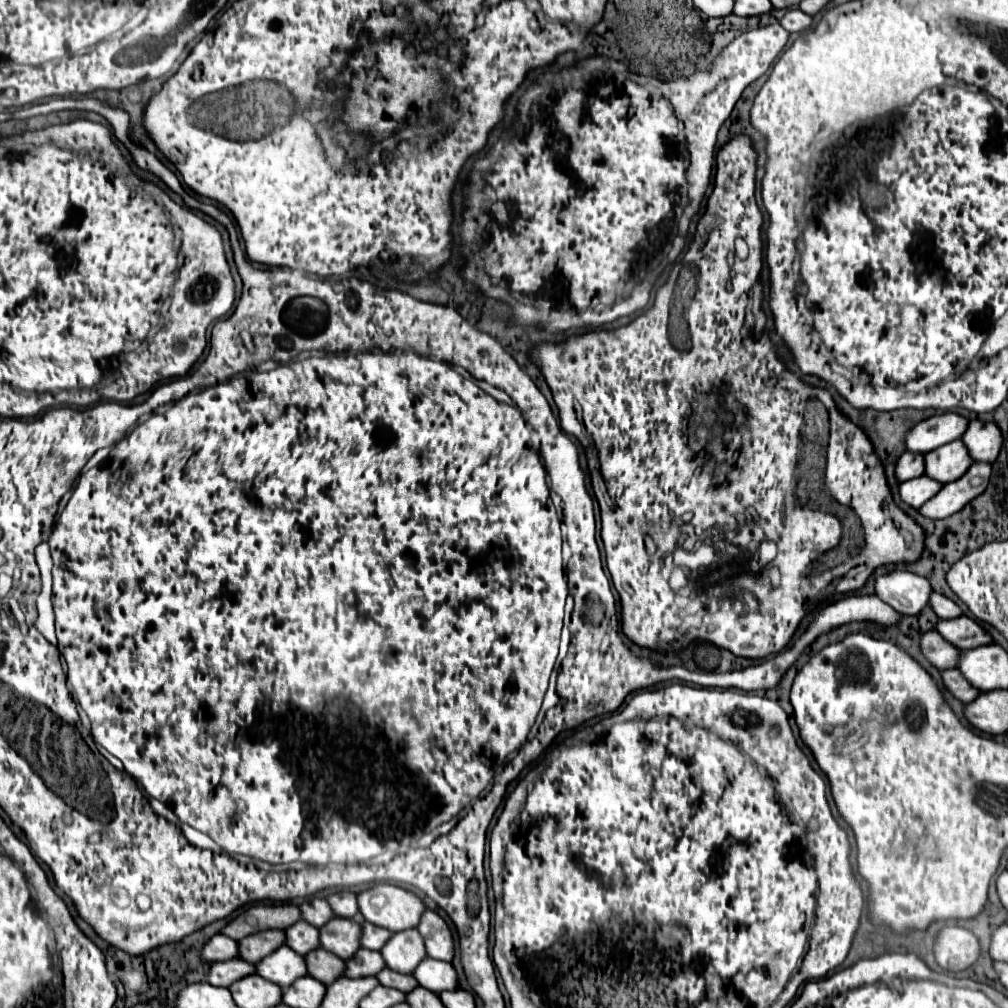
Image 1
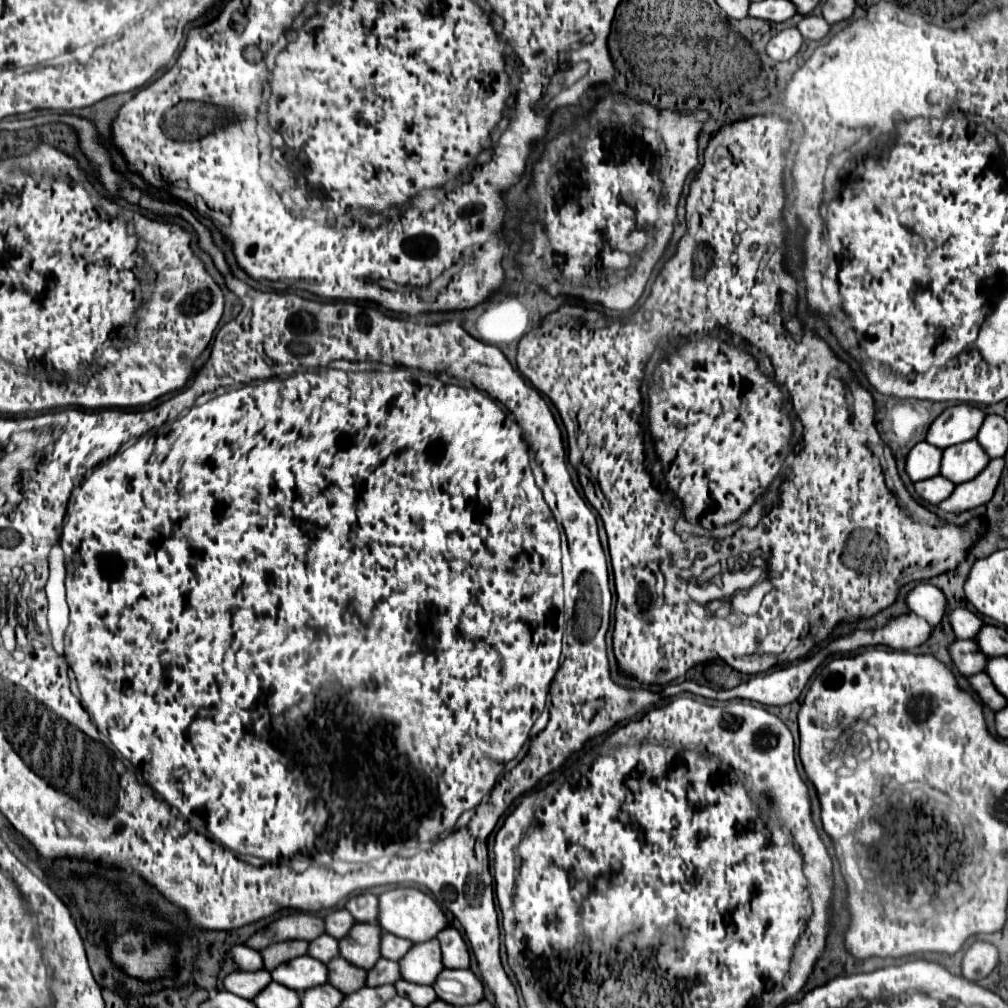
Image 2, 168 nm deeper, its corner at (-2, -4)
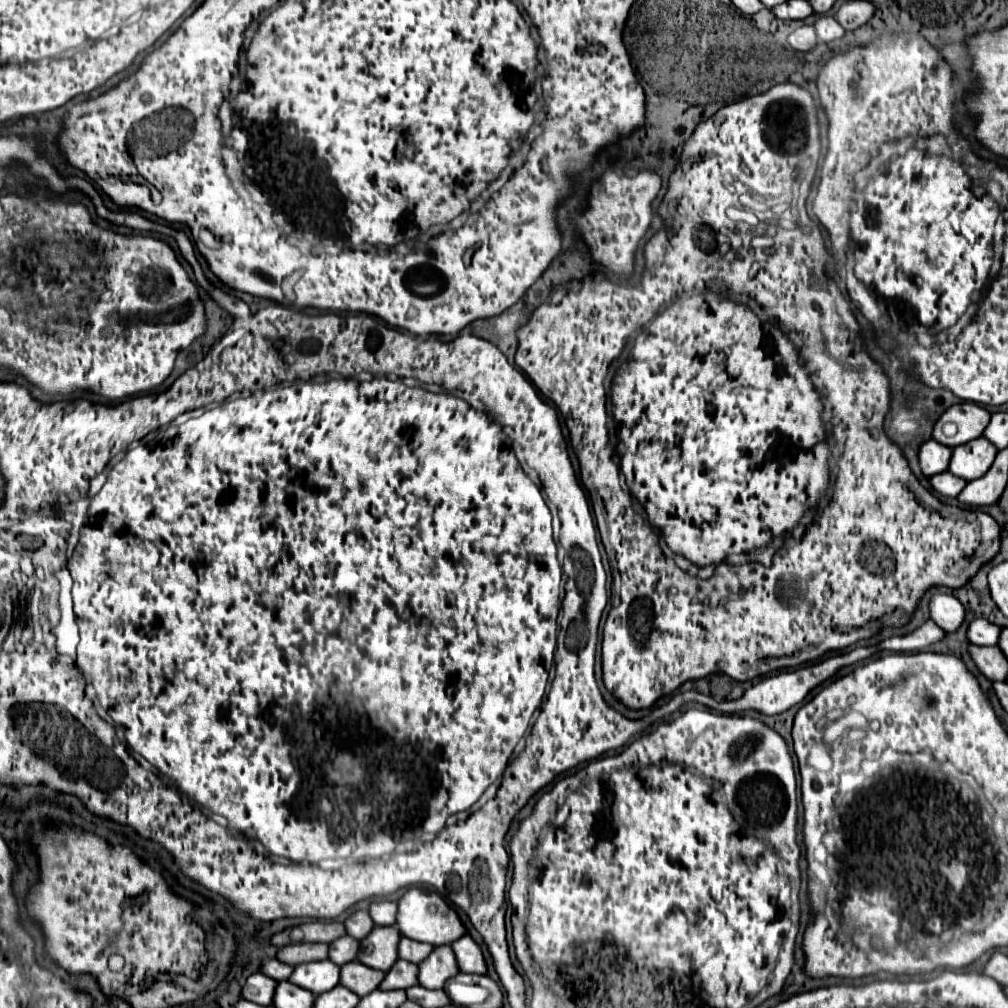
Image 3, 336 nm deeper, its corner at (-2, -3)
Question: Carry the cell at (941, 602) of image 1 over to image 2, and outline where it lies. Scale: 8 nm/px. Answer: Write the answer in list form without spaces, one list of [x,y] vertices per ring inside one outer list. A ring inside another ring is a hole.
[[[966,608],[950,610],[948,618],[950,618],[950,624],[954,628],[956,638],[960,638],[960,640],[972,640],[972,638],[976,638],[978,632],[984,626],[984,622],[974,612],[970,612]]]

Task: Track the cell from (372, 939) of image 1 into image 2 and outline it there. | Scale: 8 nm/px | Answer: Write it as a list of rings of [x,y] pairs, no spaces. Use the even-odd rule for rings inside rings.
[[[384,932],[384,940],[382,940],[382,956],[388,958],[388,960],[400,960],[412,946],[414,946],[414,942]]]

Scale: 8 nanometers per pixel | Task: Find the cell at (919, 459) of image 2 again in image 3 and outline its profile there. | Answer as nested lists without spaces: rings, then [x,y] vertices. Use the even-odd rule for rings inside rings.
[[[930,439],[926,443],[920,445],[920,453],[918,453],[918,463],[920,463],[920,471],[926,477],[932,477],[936,473],[944,473],[948,469],[948,461],[950,461],[952,449]]]

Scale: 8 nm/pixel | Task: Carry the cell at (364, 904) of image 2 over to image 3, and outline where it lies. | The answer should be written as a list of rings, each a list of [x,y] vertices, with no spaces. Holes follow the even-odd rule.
[[[374,901],[368,907],[368,915],[376,925],[394,925],[396,921],[396,903],[394,901]]]

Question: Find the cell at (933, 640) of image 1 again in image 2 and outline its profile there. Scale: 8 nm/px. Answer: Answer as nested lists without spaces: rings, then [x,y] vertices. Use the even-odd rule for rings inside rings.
[[[956,640],[950,646],[950,654],[952,654],[952,660],[958,666],[960,674],[964,674],[964,676],[974,676],[974,674],[986,670],[988,656],[980,650],[976,640]]]

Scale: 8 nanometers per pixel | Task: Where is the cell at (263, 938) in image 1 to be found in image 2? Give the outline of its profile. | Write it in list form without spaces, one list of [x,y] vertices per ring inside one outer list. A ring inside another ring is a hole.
[[[292,940],[292,942],[280,942],[280,944],[272,944],[268,946],[262,956],[264,956],[264,964],[266,964],[266,970],[270,972],[272,968],[292,960],[292,958],[298,958],[298,956],[304,956],[308,954],[308,942],[304,940]]]

